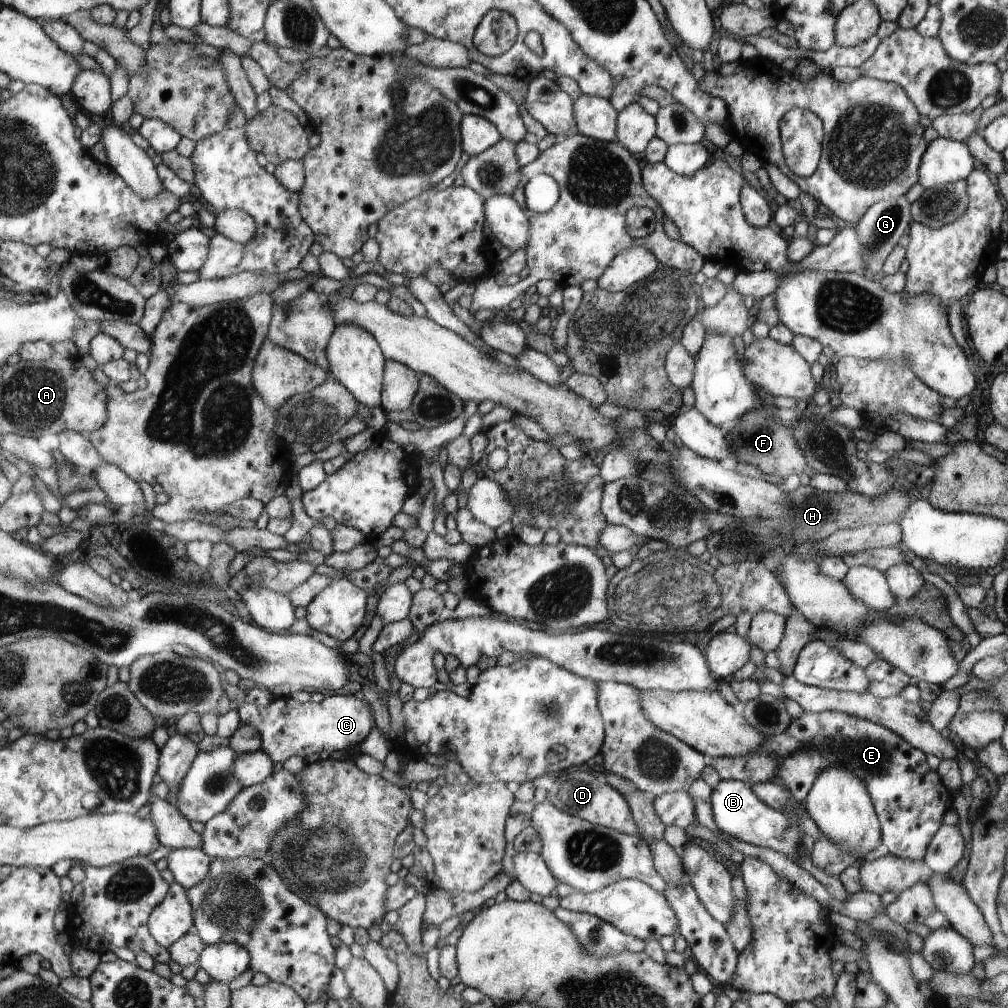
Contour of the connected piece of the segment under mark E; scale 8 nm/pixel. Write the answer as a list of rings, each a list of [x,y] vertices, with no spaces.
[[[806,712],[800,718],[792,719],[789,728],[776,736],[770,737],[769,743],[758,754],[746,756],[728,756],[711,759],[712,766],[721,780],[734,780],[745,784],[778,781],[783,783],[789,792],[795,796],[796,802],[804,804],[813,788],[814,780],[822,773],[822,768],[840,766],[850,768],[861,777],[868,786],[870,797],[876,808],[877,817],[880,818],[881,845],[886,848],[887,855],[900,856],[908,860],[925,859],[929,844],[933,841],[934,834],[943,825],[943,820],[952,800],[950,790],[942,784],[940,776],[926,764],[926,756],[920,749],[913,748],[904,738],[889,729],[868,720],[842,712]]]

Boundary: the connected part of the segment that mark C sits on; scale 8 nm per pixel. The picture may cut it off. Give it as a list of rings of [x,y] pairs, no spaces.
[[[359,694],[351,696],[328,696],[328,698],[322,700],[319,704],[312,701],[300,704],[300,702],[297,702],[290,696],[276,697],[271,702],[268,702],[266,706],[244,703],[240,708],[236,709],[240,716],[238,728],[242,724],[254,726],[260,732],[262,752],[274,763],[284,763],[294,756],[303,756],[306,758],[309,754],[320,754],[323,750],[330,754],[334,751],[348,751],[350,748],[361,744],[375,726],[374,712],[372,712],[370,704]]]

